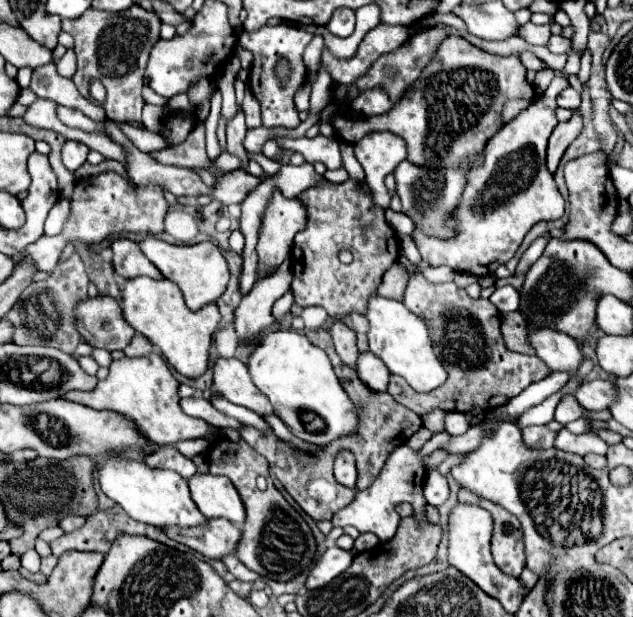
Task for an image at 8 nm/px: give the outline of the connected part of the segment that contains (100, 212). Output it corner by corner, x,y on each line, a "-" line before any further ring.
104,172
98,176
90,176
84,180
76,182
74,194
72,194
72,214
70,220
66,222
62,234
58,236
42,236
34,244
30,244
18,258
16,262
28,254
38,270
50,272
56,268
58,258
68,242
76,244
100,244
108,236
114,234
162,234
164,232
164,218
168,214
168,204
162,188
158,186
148,186
148,188
132,188
122,176
116,172

